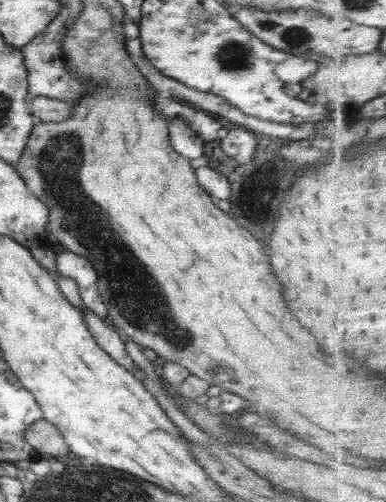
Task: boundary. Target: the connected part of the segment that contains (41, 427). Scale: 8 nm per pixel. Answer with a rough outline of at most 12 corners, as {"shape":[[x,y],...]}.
{"shape":[[45,419],[25,429],[25,441],[47,457],[70,452]]}

